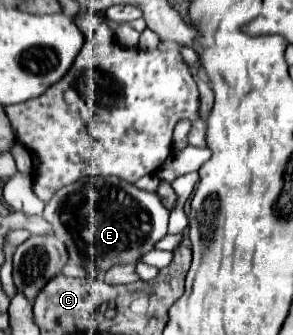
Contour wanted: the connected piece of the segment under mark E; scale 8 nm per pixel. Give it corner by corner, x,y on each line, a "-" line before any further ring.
82,177
70,185
60,187
52,199
44,205
44,219
52,225
54,235
64,243
68,259
74,265
84,267
90,273
104,275
114,265
136,265
142,255
152,251
154,245
168,233
170,211
162,205
160,197
150,191
142,191
136,185
120,177

